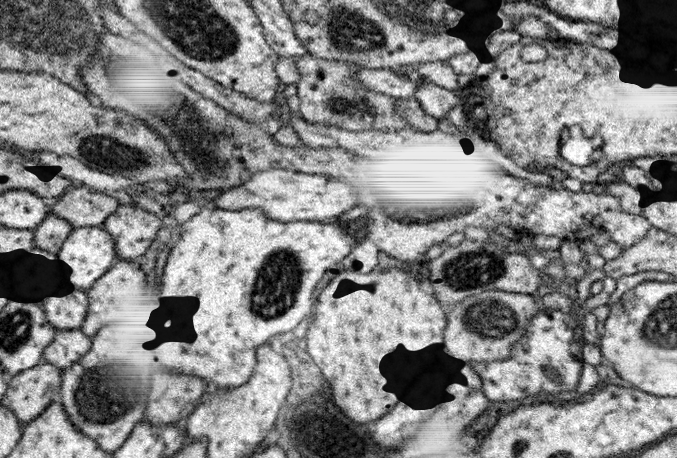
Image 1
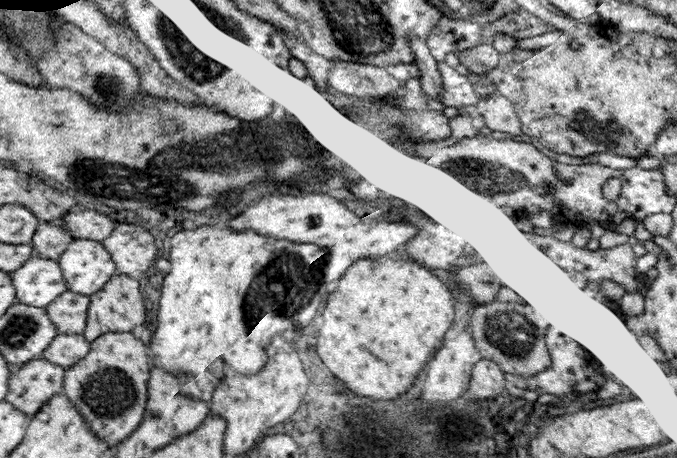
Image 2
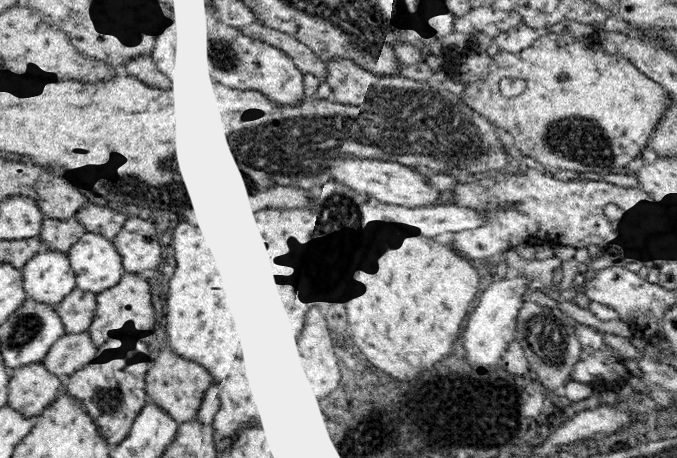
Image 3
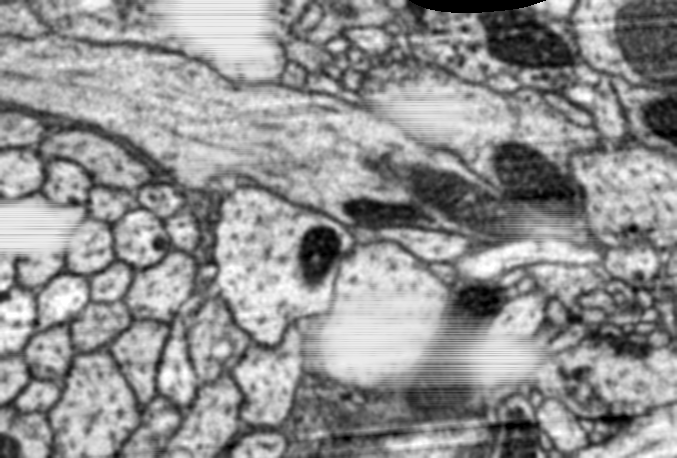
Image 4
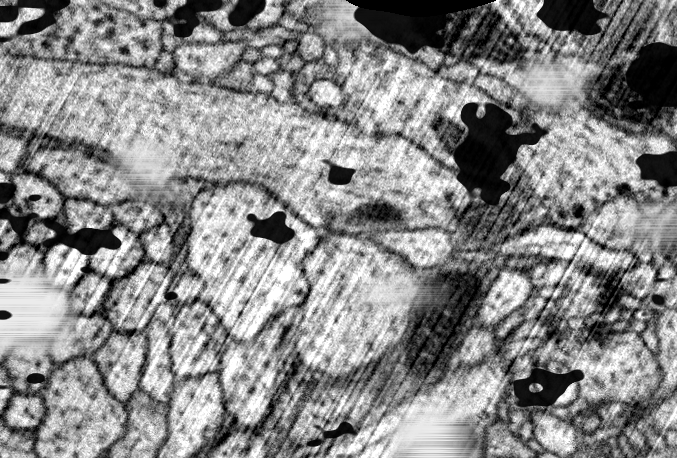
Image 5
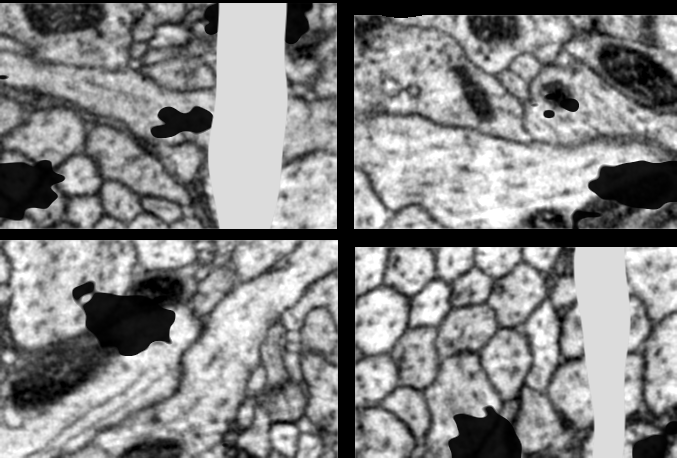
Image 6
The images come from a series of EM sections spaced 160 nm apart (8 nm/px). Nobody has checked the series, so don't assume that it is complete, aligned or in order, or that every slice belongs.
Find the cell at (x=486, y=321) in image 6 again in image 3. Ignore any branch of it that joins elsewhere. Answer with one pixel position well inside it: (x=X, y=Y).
(x=72, y=353)

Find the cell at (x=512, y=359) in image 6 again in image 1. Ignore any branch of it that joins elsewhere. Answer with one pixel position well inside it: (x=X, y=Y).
(x=107, y=393)

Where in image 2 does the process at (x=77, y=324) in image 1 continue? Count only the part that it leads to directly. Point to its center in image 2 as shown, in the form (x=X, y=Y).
(x=70, y=313)

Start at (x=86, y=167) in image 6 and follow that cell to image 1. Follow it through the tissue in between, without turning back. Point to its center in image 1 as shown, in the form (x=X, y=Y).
(x=22, y=209)

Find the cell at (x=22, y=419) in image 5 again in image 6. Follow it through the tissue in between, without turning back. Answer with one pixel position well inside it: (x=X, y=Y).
(x=409, y=404)

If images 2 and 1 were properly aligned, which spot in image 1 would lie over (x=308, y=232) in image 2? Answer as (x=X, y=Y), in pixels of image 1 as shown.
(x=319, y=202)

